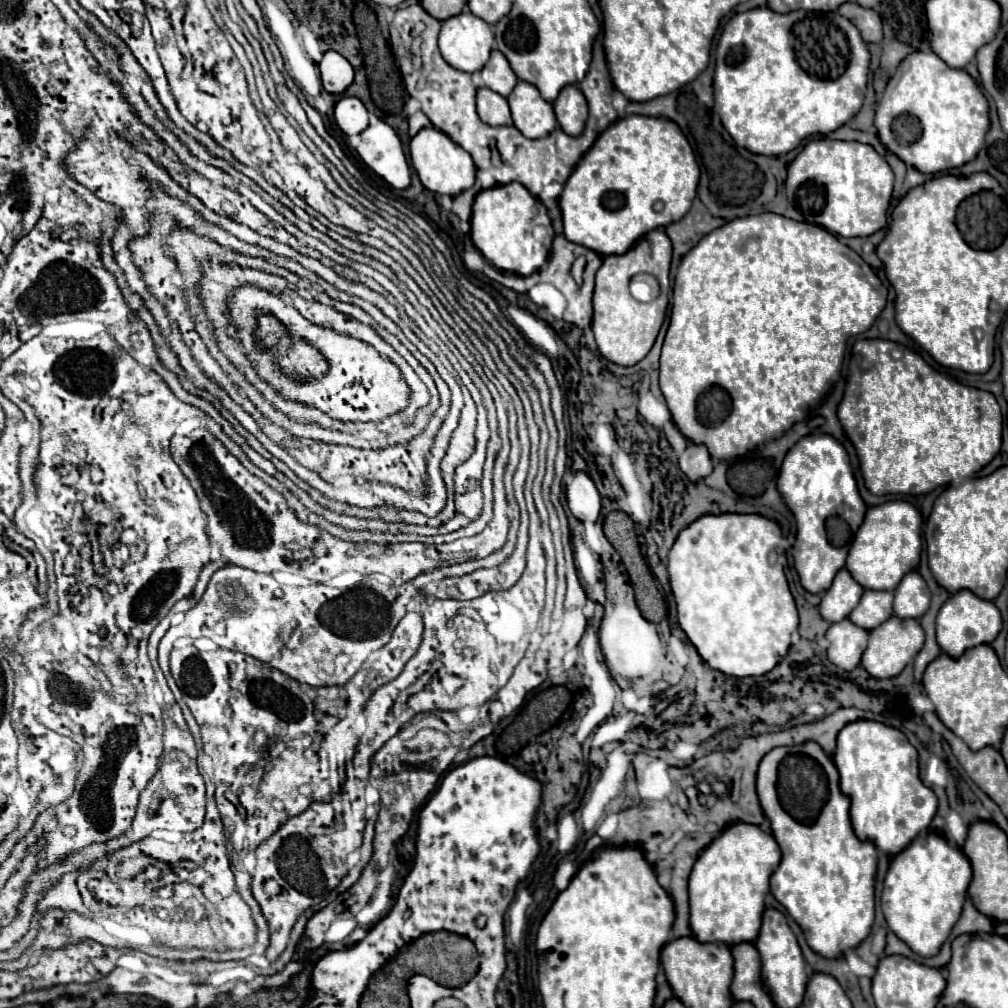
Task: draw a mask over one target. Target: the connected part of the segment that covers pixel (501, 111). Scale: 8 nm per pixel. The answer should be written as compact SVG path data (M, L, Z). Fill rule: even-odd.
M490 88L478 90L478 102L476 102L478 116L488 126L508 126L512 124L510 108L504 96L498 96Z

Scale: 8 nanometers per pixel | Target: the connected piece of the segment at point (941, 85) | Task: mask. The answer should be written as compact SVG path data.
M912 52L910 56L906 56L906 60L902 60L898 72L894 72L894 76L890 78L876 106L874 126L878 130L880 142L906 166L912 166L924 174L946 172L974 160L984 146L984 136L990 126L988 100L980 92L978 84L964 70L954 70L946 66L934 52Z

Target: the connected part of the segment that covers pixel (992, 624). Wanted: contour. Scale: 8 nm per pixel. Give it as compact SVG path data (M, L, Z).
M962 590L962 592L950 596L946 600L946 604L940 608L938 620L936 620L938 644L940 644L942 652L952 658L960 658L964 654L964 650L968 650L968 648L974 648L980 644L992 644L994 638L1000 634L1000 630L1002 630L1000 610L994 606L994 602L982 600L976 594L972 594L970 590Z

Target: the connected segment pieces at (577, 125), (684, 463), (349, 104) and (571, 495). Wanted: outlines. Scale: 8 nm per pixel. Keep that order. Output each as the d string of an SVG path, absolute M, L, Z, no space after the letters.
M578 86L562 88L558 100L554 100L554 112L560 128L568 136L580 136L588 118L588 104Z
M688 444L688 448L680 456L680 470L692 482L704 480L712 472L712 460L710 460L710 454L706 452L706 448L696 446L696 444Z
M342 96L334 106L334 118L346 136L360 134L368 126L368 110L356 96Z
M568 472L564 482L570 512L582 522L594 522L600 516L600 492L592 478L586 472Z

